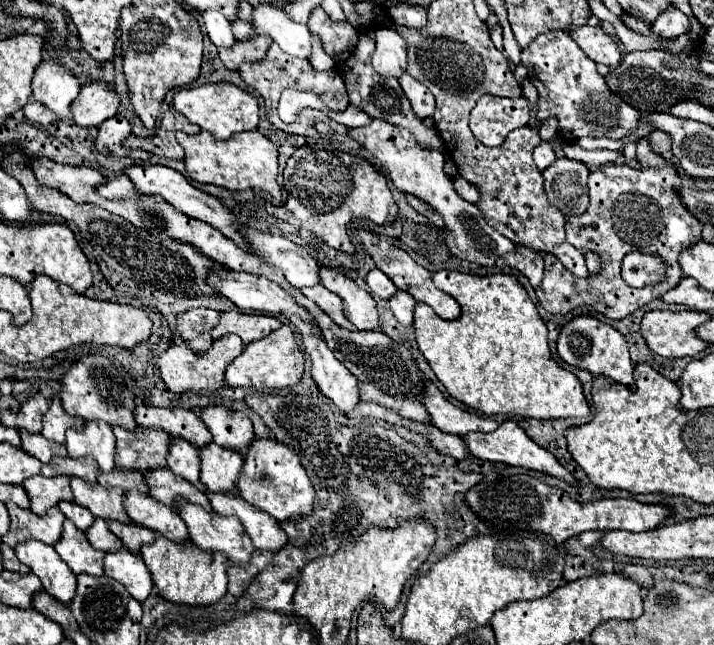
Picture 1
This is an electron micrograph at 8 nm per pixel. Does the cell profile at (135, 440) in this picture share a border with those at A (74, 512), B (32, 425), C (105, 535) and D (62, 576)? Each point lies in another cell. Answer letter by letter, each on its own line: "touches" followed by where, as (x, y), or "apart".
A: apart
B: apart
C: apart
D: apart

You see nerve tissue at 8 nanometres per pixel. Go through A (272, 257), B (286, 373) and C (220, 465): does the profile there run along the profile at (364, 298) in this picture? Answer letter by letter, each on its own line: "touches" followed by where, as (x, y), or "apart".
A: touches (319, 274)
B: apart
C: apart

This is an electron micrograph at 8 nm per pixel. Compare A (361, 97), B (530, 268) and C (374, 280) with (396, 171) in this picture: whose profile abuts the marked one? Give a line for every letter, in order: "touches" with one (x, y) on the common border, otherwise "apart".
A: touches (408, 132)
B: touches (505, 254)
C: apart

